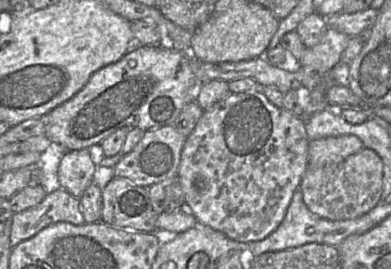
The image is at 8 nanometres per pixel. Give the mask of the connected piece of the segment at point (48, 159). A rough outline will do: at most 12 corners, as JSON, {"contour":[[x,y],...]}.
{"contour":[[52,142],[35,164],[46,194],[60,188],[58,169],[67,149]]}

